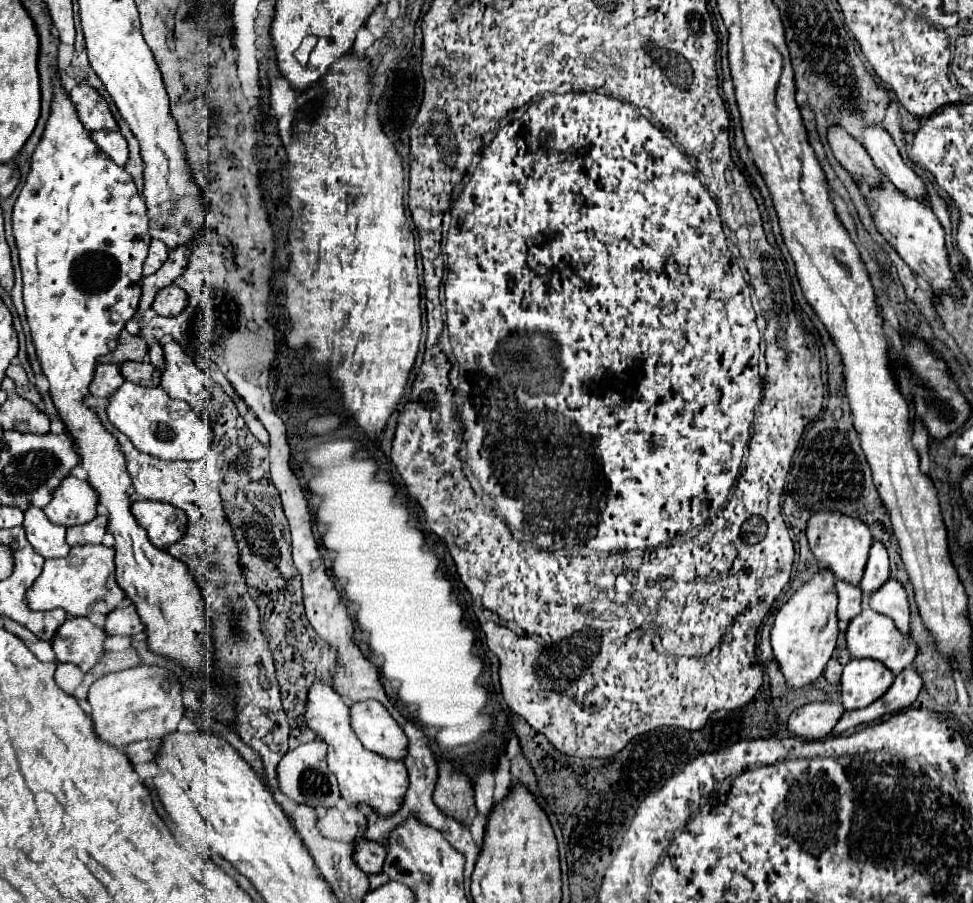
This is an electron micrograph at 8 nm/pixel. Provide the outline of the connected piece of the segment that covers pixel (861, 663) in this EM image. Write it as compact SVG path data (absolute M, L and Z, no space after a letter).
M851 660L841 674L841 702L845 710L865 708L887 692L893 672L875 660Z

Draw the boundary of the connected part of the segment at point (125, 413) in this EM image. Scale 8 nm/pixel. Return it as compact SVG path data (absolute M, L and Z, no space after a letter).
M123 382L109 396L107 416L117 430L125 432L137 450L161 460L201 460L207 456L213 442L213 432L191 406L187 402L171 400L161 386L145 388L133 382Z

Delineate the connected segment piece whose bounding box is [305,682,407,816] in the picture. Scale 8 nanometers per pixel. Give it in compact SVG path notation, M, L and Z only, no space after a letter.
M313 682L313 686L307 692L305 722L319 738L327 742L329 770L335 774L341 796L349 804L367 804L383 816L389 816L399 808L407 790L407 770L403 762L381 758L379 754L373 754L371 750L365 750L361 746L361 740L355 736L349 724L349 708L343 702L343 698L333 690L333 686L323 682Z

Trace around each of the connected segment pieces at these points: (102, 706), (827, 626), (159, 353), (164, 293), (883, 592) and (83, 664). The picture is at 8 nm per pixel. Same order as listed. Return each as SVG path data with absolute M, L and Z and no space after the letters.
M135 666L99 678L87 696L91 704L91 720L101 740L111 746L125 748L131 742L153 740L173 732L183 718L181 684L159 666Z
M821 570L807 584L803 584L775 616L771 628L771 646L785 682L795 688L813 684L825 670L837 642L837 594L835 576L829 570Z
M153 342L153 344L149 346L149 360L151 360L151 364L157 366L159 370L165 368L165 362L163 362L163 348L161 348L159 342Z
M171 284L171 286L167 286L167 288L157 292L155 302L153 302L151 308L159 316L177 316L177 314L181 314L181 310L185 310L185 306L187 306L185 290L181 290L179 286Z
M889 578L875 594L869 596L869 606L879 614L889 616L895 622L897 630L901 630L901 634L909 634L907 592L895 578Z
M69 618L53 638L53 650L59 662L73 662L83 672L91 670L101 654L105 632L93 626L87 618Z

